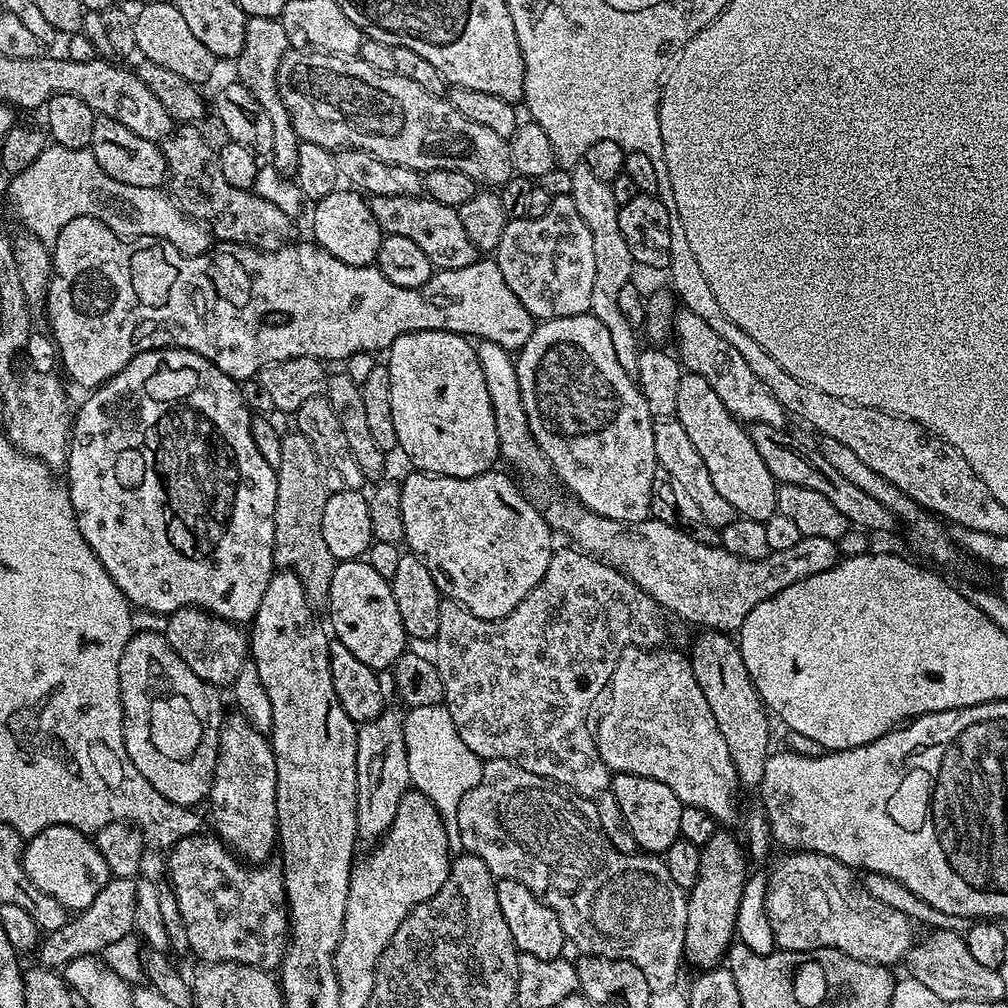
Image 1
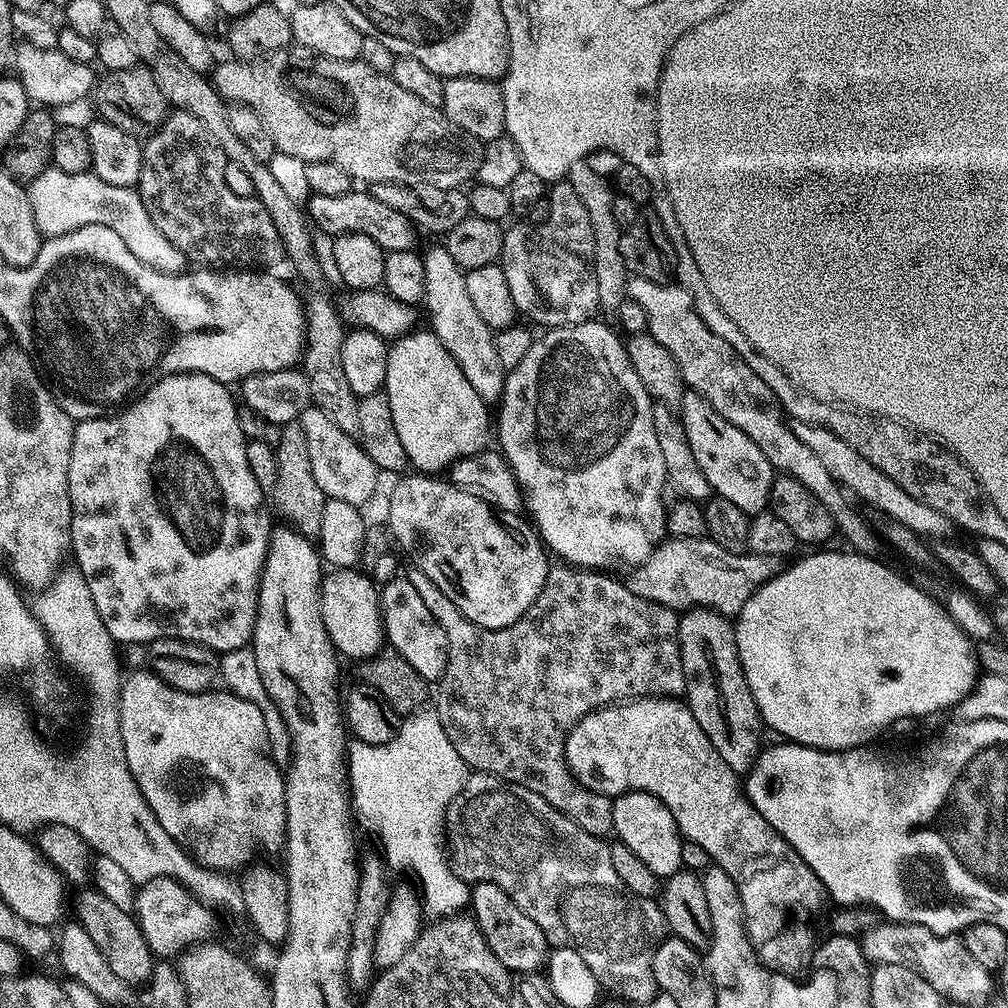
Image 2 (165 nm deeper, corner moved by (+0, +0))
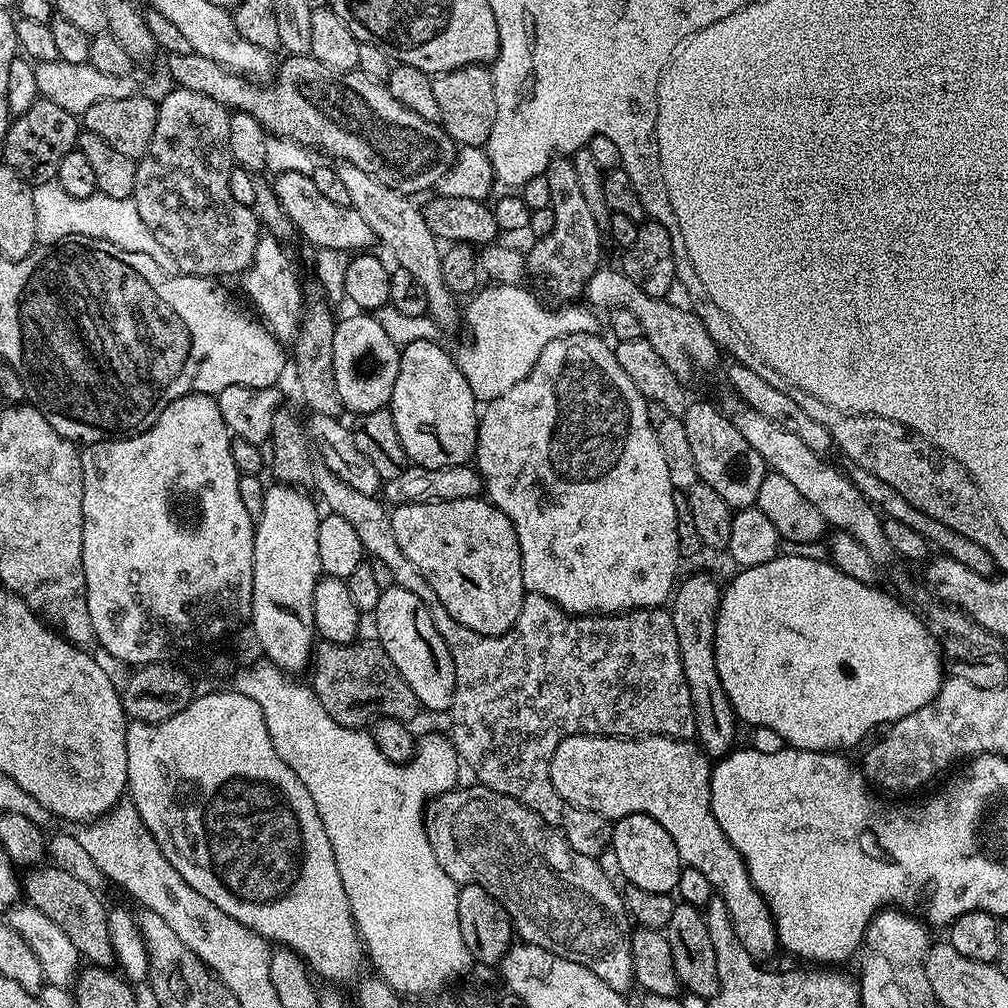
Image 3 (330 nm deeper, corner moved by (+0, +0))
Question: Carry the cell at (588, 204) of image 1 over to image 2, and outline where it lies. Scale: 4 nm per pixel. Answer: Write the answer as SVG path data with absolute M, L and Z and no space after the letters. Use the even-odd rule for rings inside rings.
M587 159L574 162L574 166L570 166L566 179L570 186L574 186L574 191L578 193L578 199L582 201L582 206L586 206L586 214L590 214L590 226L594 230L593 270L597 276L599 307L604 312L608 311L608 314L615 313L617 306L626 298L630 275L628 268L622 262L620 253L622 228L614 220L613 215L613 203L617 193L610 183L609 177L590 170Z

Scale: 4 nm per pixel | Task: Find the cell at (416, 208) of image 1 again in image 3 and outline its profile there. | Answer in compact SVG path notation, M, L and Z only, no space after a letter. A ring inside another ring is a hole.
M282 172L275 177L274 187L278 202L281 203L285 214L289 216L295 231L300 236L301 234L304 235L313 244L313 249L323 250L329 248L335 252L356 254L361 250L371 249L368 247L377 243L374 230L370 230L366 218L362 218L362 214L358 214L358 210L330 202L314 186L311 176L300 172Z

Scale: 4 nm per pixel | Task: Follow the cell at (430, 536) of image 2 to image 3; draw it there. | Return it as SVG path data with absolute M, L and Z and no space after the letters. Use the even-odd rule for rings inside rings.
M484 498L458 502L430 502L429 504L398 504L391 509L394 538L402 546L402 554L414 562L426 582L438 594L449 617L461 629L469 628L476 636L500 636L512 628L522 610L526 589L522 582L522 554L518 546L515 526Z

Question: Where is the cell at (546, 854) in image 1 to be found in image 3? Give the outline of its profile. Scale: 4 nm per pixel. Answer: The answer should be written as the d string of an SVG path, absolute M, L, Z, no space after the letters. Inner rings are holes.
M457 786L451 792L444 792L442 795L427 801L424 809L424 829L428 835L430 846L434 850L434 858L438 858L438 866L442 866L442 870L446 870L446 874L450 874L450 878L456 885L477 884L482 886L482 890L490 893L506 910L506 914L512 920L515 935L523 943L536 944L542 950L550 950L550 954L558 954L570 962L578 962L582 966L586 966L586 970L590 970L595 976L602 978L602 982L606 982L606 986L610 986L615 992L627 993L629 991L627 988L633 987L634 984L632 975L632 929L634 924L628 911L624 909L623 895L612 889L611 878L600 869L601 861L594 856L578 854L578 850L570 847L560 831L551 828L545 820L538 818L538 814L534 814L532 810L522 806L514 798L510 798L506 794L498 794L498 790L490 790L483 786L475 787Z

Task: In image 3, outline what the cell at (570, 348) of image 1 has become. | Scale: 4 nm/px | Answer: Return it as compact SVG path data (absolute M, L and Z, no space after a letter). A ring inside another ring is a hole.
M587 332L554 338L542 350L542 354L538 354L538 362L534 362L530 374L526 374L522 382L510 386L506 394L487 401L485 408L488 409L485 412L483 409L476 430L474 467L480 474L487 499L495 508L502 510L502 514L506 514L506 518L510 518L516 528L525 589L552 599L561 610L569 614L619 614L635 612L638 608L667 605L678 583L676 571L680 568L680 560L682 561L674 506L677 493L670 482L670 470L666 470L666 458L662 458L658 438L654 438L654 430L650 426L649 403L638 386L634 386L634 382L626 378L622 366L618 366L613 345L607 339L599 340L598 337L599 335Z

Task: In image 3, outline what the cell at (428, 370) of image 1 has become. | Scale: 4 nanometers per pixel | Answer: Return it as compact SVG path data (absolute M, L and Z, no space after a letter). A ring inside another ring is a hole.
M415 340L400 350L398 382L394 382L391 402L394 426L398 426L398 438L406 450L409 461L417 468L449 468L468 464L476 454L476 430L478 427L478 401L470 390L470 382L462 374L453 353L447 352L436 340Z

